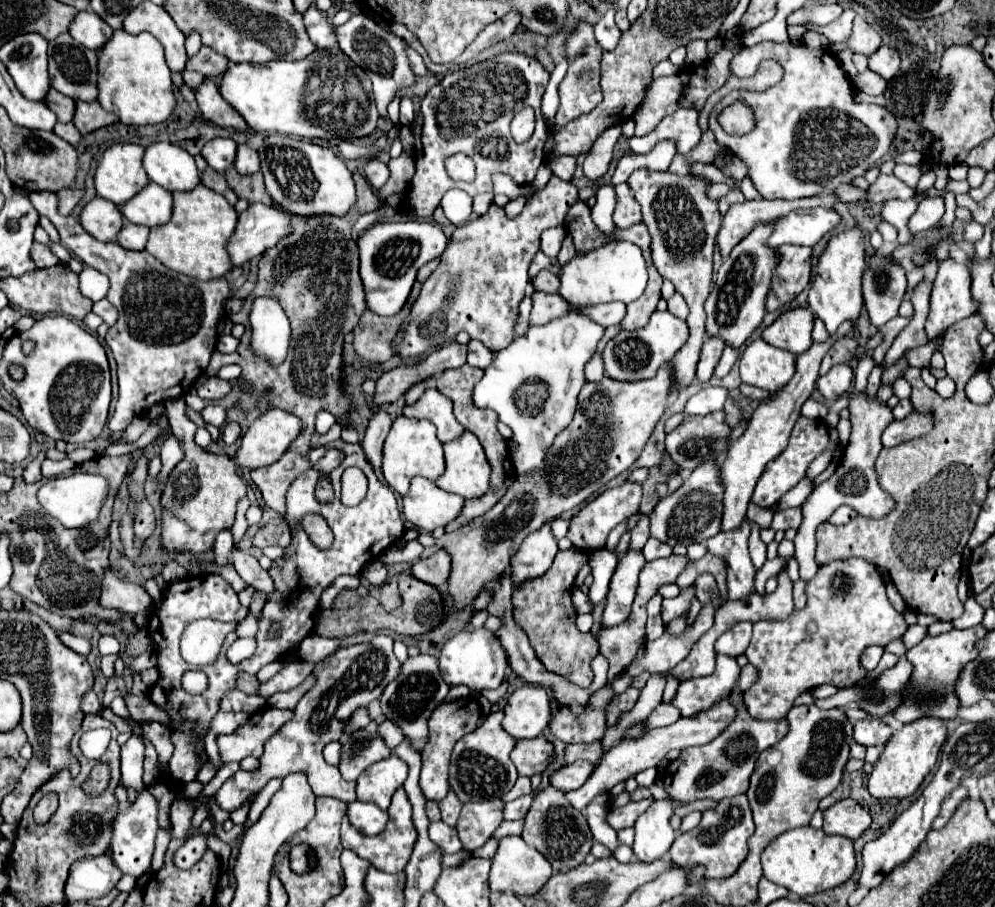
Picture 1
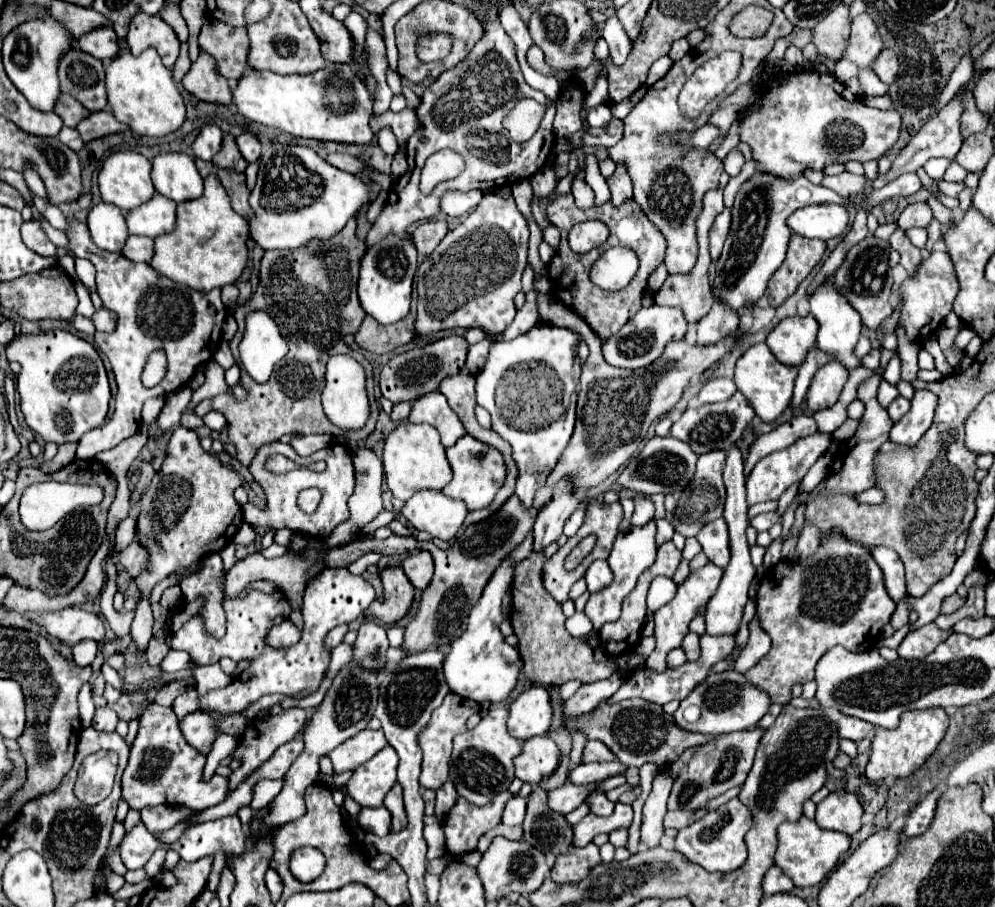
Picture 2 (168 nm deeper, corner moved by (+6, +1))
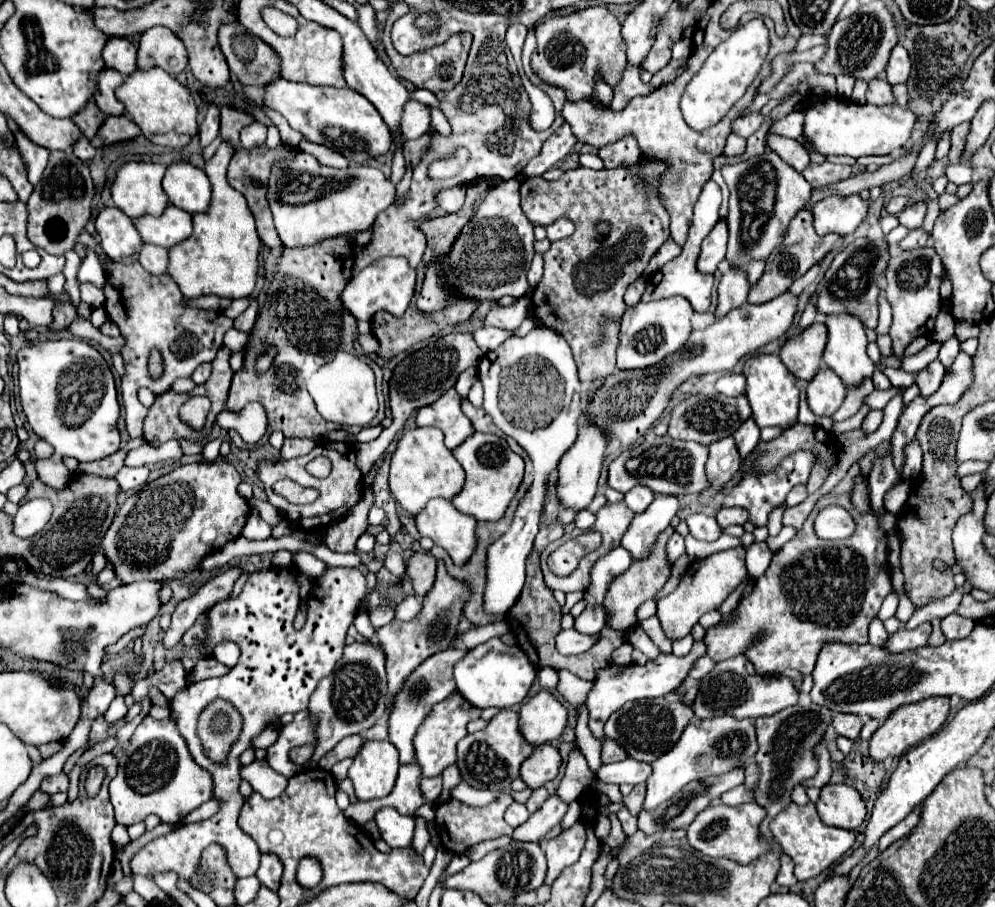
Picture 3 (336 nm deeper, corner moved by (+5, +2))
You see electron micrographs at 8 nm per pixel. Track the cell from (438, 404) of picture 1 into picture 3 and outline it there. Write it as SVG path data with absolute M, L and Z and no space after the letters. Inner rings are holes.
M449 390L441 400L421 408L421 412L417 412L417 426L439 428L445 434L445 446L449 450L455 450L475 432L471 420L461 410L461 396L455 390Z

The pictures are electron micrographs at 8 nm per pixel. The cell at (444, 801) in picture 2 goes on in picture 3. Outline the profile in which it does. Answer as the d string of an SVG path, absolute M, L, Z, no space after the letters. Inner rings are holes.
M455 762L455 764L447 766L445 772L443 772L443 792L441 792L441 800L449 800L451 798L449 792L451 792L453 786L459 784L459 780L461 780L461 776L459 776L459 768L457 768L457 762Z

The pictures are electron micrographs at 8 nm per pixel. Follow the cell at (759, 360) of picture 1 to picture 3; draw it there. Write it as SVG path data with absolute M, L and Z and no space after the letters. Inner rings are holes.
M757 356L747 360L743 374L747 378L747 398L753 410L753 418L757 420L759 428L765 426L779 426L783 430L791 428L797 422L797 410L799 410L799 388L797 378L789 374L785 364L779 360L779 356Z

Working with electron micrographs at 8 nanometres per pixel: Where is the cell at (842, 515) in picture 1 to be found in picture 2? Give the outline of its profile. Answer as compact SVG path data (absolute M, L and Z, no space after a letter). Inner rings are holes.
M872 487L857 495L857 500L865 504L880 504L884 501L884 493L877 487Z

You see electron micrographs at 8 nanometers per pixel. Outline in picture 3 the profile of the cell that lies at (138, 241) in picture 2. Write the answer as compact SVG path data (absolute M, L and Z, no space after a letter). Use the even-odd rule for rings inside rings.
M145 244L139 256L139 264L153 276L161 276L167 272L169 266L169 250L157 248L153 244Z

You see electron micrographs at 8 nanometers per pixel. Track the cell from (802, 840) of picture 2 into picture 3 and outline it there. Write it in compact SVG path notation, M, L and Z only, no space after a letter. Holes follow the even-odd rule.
M791 802L785 810L779 812L777 818L769 824L773 838L781 844L783 852L793 858L795 862L795 876L797 880L809 880L833 866L839 858L843 858L855 844L855 834L845 828L831 828L821 822L815 804L809 802L805 806L797 806Z

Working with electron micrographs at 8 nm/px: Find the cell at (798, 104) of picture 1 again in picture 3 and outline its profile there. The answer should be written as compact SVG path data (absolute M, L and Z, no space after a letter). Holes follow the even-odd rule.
M811 98L805 110L805 128L801 142L811 142L817 152L823 156L829 154L847 154L847 156L865 156L865 154L893 154L907 144L915 126L915 114L909 108L899 106L871 106L871 104L853 104L841 102L837 98Z

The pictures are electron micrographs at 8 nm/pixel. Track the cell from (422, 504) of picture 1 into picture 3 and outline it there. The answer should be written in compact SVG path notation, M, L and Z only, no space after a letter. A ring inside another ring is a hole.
M431 500L415 522L419 534L447 550L453 564L467 564L477 546L477 520L473 516L459 512L449 500Z

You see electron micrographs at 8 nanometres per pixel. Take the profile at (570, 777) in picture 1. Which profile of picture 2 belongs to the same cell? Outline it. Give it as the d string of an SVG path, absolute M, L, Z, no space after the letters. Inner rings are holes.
M612 761L612 763L582 763L578 767L574 767L568 773L568 781L574 785L586 785L586 783L596 783L600 779L606 777L614 777L614 775L622 775L628 767L620 765L620 761Z

